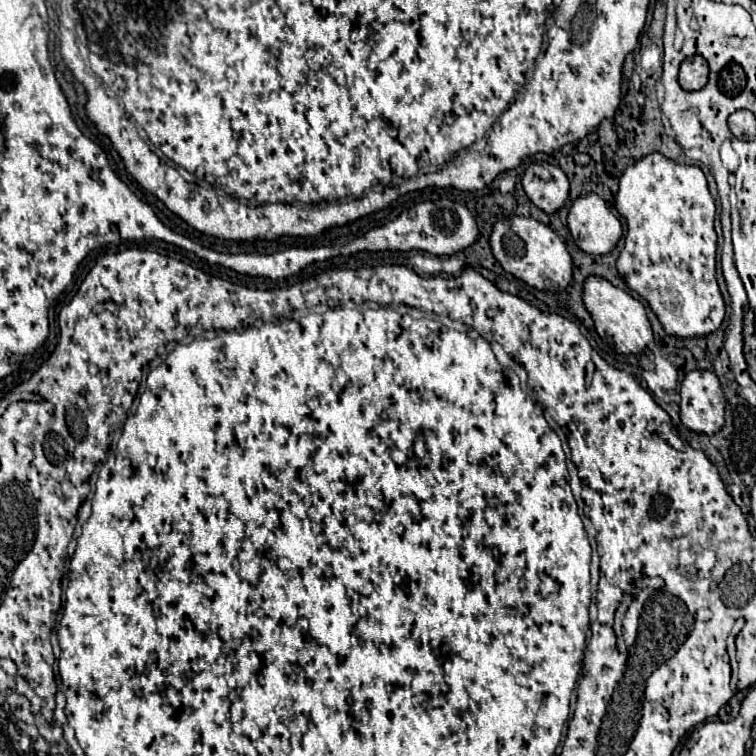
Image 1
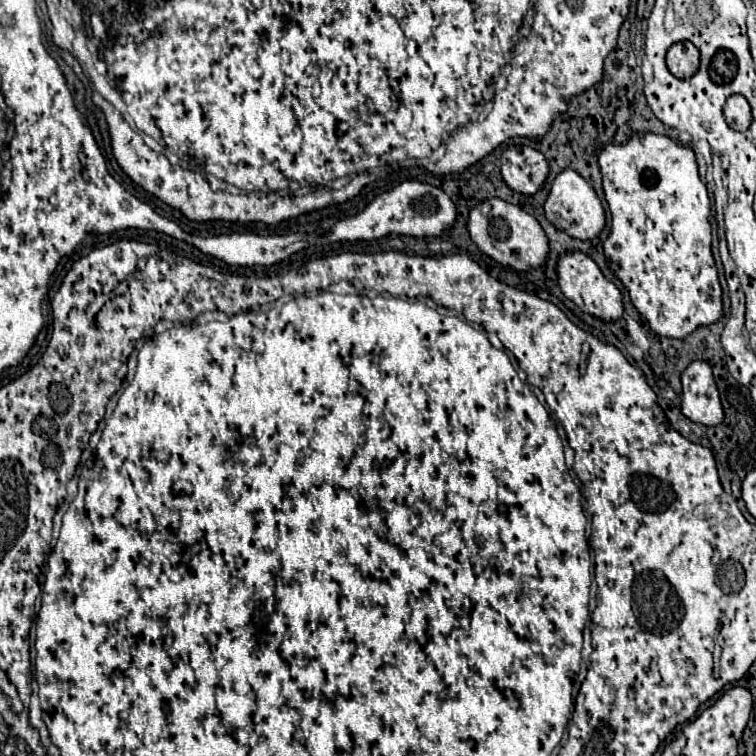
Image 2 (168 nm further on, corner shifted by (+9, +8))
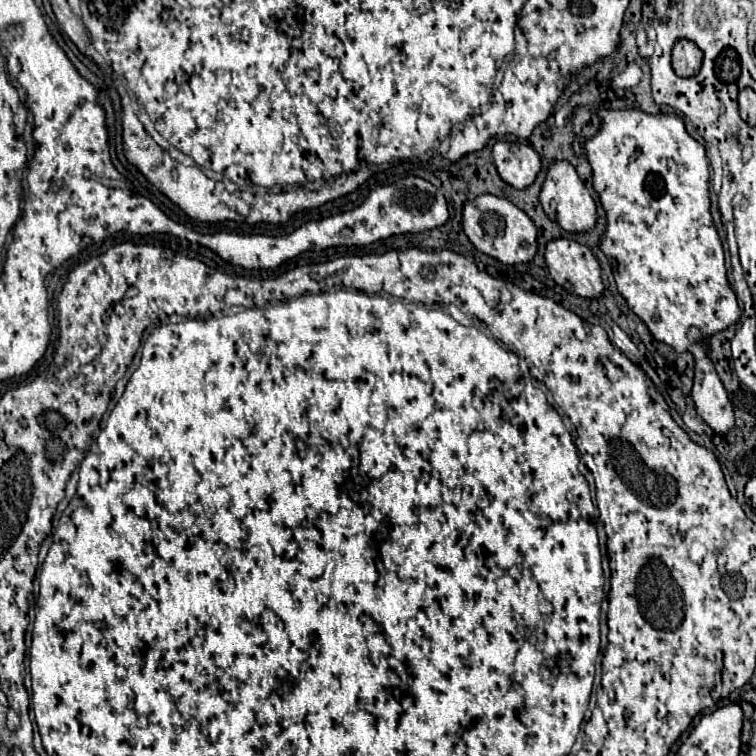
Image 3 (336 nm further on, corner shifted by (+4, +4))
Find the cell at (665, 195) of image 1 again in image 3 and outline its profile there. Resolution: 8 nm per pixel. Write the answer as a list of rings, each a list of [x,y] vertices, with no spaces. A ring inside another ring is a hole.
[[[599,109],[599,115],[603,117],[603,125],[599,129],[599,133],[595,137],[591,137],[585,145],[587,149],[587,159],[593,167],[593,185],[601,197],[601,203],[605,207],[605,213],[607,213],[607,231],[601,239],[601,251],[605,253],[605,257],[609,259],[611,267],[613,267],[613,275],[615,275],[615,281],[617,281],[617,289],[619,293],[625,297],[629,309],[649,327],[651,335],[657,339],[657,341],[663,341],[667,345],[671,345],[675,351],[691,351],[695,355],[695,367],[694,367],[694,379],[691,389],[691,397],[695,401],[695,409],[697,409],[697,415],[717,433],[727,433],[731,427],[733,427],[733,404],[730,398],[727,397],[727,391],[723,387],[723,383],[719,381],[719,376],[713,363],[710,359],[707,359],[705,355],[705,347],[701,343],[691,343],[689,337],[687,337],[687,331],[689,327],[697,327],[701,329],[705,335],[713,335],[717,331],[723,331],[727,329],[729,325],[733,325],[737,319],[739,319],[739,305],[737,305],[737,297],[735,293],[731,291],[729,283],[727,283],[727,269],[725,269],[725,259],[723,259],[723,245],[721,245],[721,239],[719,239],[719,233],[713,225],[713,217],[709,213],[709,165],[707,165],[707,157],[705,157],[705,149],[693,139],[689,137],[689,133],[685,131],[685,125],[681,121],[681,117],[677,115],[647,115],[643,111],[605,111],[605,109]]]

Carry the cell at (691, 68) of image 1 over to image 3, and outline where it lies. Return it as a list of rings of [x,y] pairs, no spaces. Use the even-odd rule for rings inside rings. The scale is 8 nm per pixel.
[[[679,39],[673,47],[673,71],[679,77],[695,77],[703,63],[701,49],[687,39]]]

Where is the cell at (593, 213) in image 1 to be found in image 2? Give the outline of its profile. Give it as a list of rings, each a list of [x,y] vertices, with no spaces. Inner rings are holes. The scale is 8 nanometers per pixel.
[[[564,169],[552,181],[550,193],[544,203],[544,213],[546,213],[548,221],[554,225],[556,225],[556,215],[558,215],[564,221],[564,225],[562,225],[564,233],[568,233],[570,237],[576,237],[576,239],[594,239],[606,225],[604,207],[596,195],[596,191],[572,169]]]

